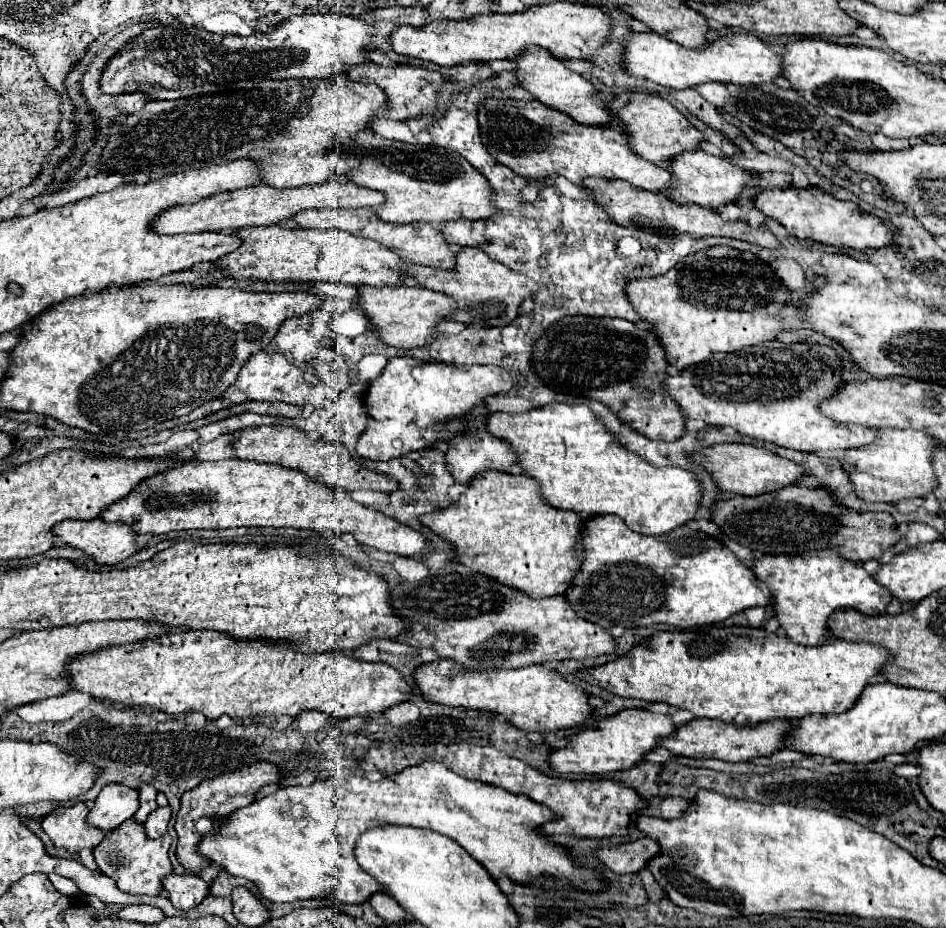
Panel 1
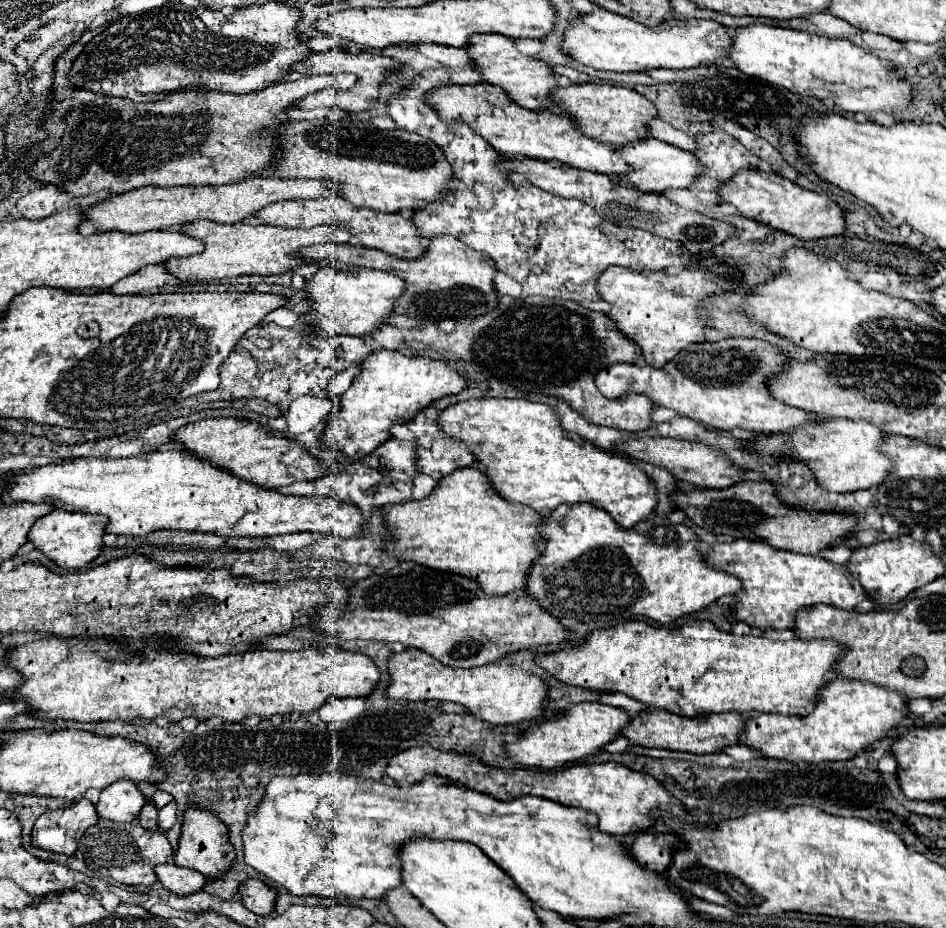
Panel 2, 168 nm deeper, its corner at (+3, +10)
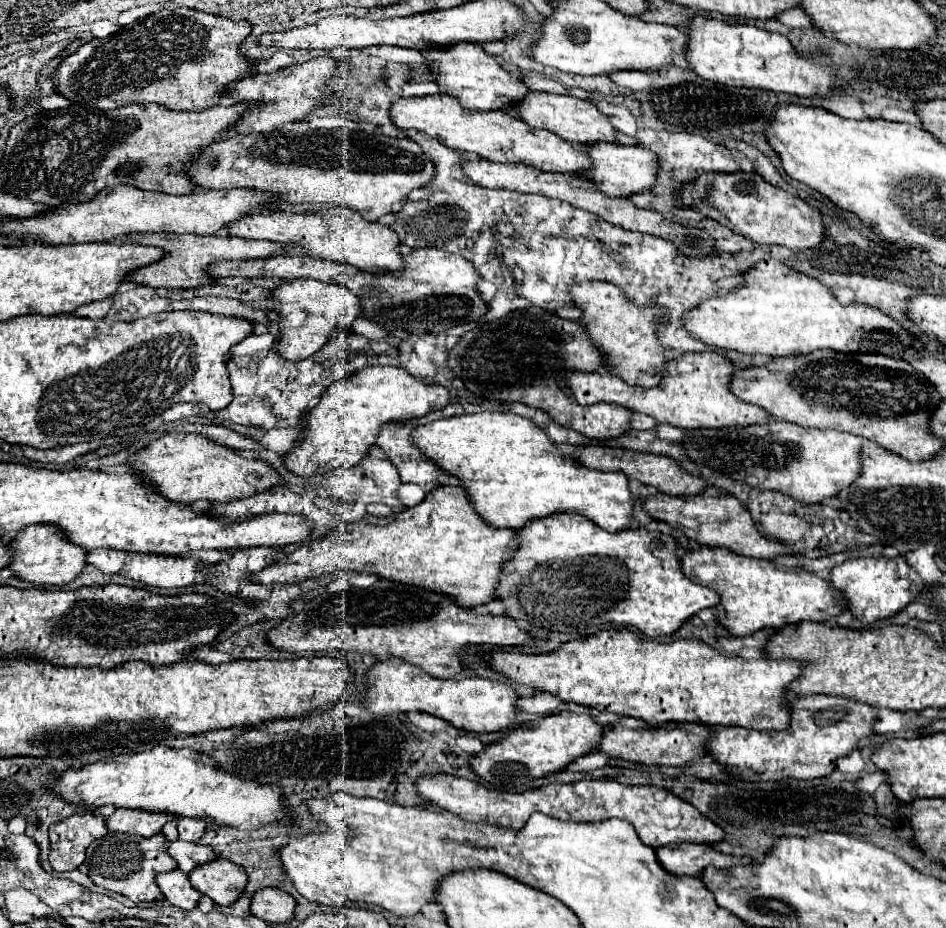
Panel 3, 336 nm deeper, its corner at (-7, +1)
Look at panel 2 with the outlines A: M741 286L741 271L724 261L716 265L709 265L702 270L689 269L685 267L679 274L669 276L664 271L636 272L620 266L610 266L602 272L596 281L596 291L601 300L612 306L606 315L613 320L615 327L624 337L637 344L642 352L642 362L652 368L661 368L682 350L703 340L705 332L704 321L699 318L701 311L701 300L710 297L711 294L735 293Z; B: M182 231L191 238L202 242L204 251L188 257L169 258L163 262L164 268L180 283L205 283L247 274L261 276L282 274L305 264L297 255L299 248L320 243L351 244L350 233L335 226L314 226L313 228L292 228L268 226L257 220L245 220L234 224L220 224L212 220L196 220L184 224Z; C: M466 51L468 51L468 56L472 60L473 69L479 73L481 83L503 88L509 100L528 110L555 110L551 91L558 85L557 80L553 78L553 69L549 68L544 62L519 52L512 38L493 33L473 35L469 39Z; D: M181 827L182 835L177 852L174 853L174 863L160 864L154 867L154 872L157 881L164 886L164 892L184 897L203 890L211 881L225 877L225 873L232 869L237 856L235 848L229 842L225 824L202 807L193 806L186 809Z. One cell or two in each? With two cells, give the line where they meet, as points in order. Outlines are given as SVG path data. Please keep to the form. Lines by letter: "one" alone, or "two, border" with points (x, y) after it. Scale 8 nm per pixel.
A: one
B: one
C: one
D: two, border (173, 863), (198, 871), (209, 882)

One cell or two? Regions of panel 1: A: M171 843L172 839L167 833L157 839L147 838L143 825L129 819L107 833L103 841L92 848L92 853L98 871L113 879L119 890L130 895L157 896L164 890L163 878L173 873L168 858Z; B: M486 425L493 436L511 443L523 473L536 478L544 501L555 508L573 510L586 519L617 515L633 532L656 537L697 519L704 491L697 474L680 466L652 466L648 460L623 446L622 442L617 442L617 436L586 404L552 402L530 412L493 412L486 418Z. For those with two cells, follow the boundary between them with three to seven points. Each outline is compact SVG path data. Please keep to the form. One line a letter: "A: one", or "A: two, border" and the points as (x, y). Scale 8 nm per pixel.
A: one
B: one

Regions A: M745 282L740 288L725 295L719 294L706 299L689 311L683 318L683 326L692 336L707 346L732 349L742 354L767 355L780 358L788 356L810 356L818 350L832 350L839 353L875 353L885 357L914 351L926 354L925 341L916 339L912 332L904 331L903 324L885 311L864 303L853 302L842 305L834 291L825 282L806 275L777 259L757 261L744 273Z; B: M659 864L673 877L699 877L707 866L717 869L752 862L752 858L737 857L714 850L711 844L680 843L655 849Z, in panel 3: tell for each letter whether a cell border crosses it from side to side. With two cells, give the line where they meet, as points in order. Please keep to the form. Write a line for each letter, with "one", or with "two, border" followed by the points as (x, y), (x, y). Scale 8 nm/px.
A: one
B: one

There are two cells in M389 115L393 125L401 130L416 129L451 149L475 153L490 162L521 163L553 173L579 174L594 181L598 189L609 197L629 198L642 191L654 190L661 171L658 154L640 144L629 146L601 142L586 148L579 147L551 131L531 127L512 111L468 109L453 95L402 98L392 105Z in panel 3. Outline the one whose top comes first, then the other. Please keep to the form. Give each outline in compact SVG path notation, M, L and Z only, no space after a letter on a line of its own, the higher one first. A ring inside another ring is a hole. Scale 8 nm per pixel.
M437 94L408 97L396 101L390 114L393 125L401 130L416 129L438 139L443 145L461 152L475 153L490 162L525 164L553 173L581 174L592 169L586 148L579 147L546 129L528 125L512 111L476 111L463 106L453 95Z
M594 143L586 147L593 162L592 169L581 172L580 176L594 181L602 193L615 198L629 198L642 191L654 190L661 171L658 154L638 145L622 145L619 143Z

